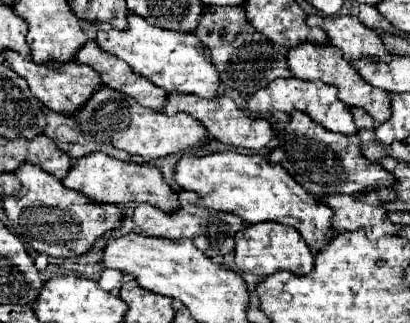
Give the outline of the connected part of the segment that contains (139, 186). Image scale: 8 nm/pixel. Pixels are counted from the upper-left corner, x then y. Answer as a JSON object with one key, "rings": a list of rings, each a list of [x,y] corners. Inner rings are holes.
{"rings":[[[94,152],[84,158],[78,158],[70,168],[68,176],[62,180],[62,184],[102,204],[118,204],[126,208],[136,208],[136,204],[150,204],[168,214],[178,210],[178,194],[170,188],[170,184],[164,180],[162,172],[156,166],[122,162],[102,152]]]}

